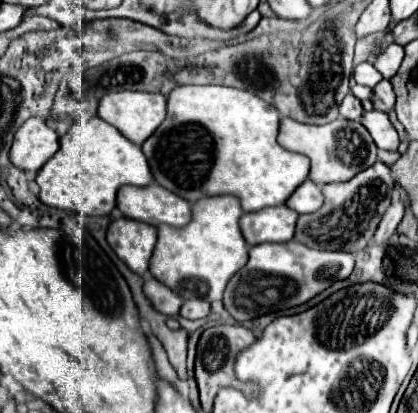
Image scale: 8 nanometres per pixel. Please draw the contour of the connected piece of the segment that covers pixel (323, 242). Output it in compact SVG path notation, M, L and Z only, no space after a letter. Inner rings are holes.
M380 160L368 170L356 174L348 182L324 184L322 194L326 198L326 204L318 212L304 214L298 218L294 238L310 248L358 252L370 242L370 238L378 228L382 212L390 206L392 188L394 188L392 170Z

